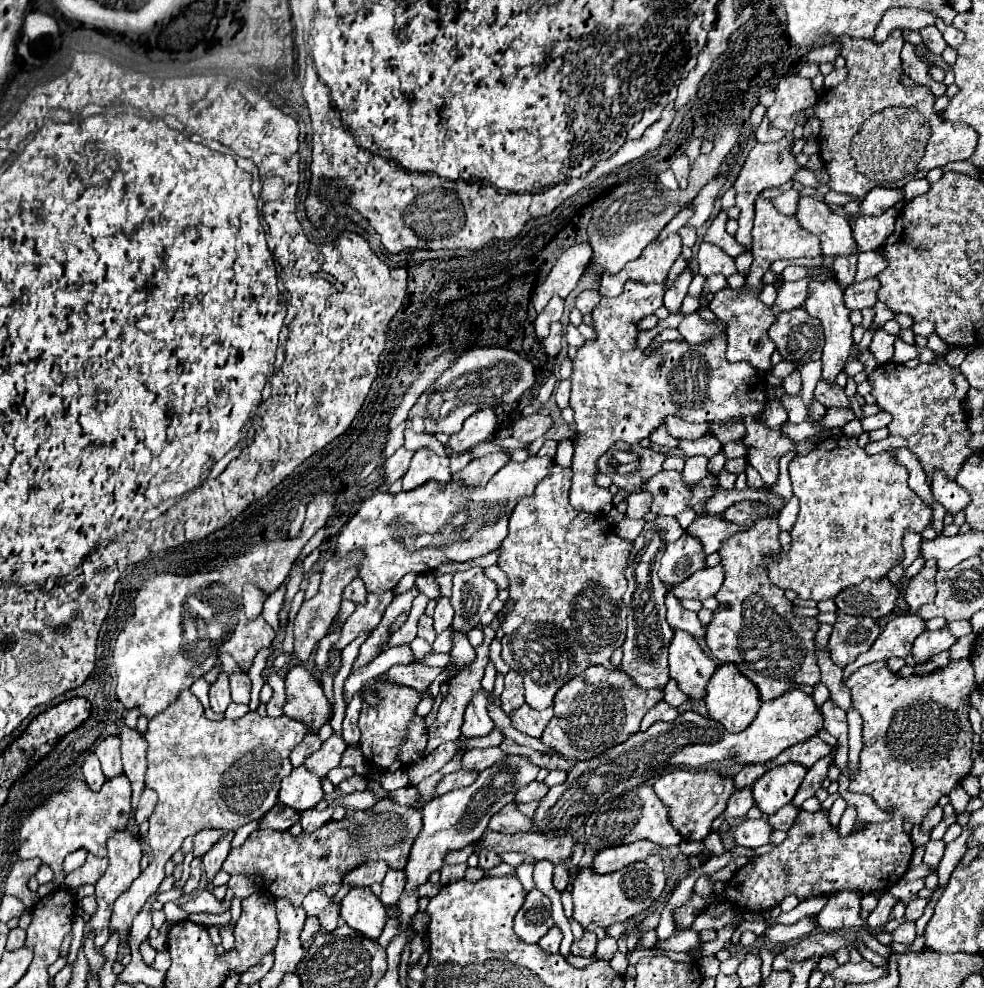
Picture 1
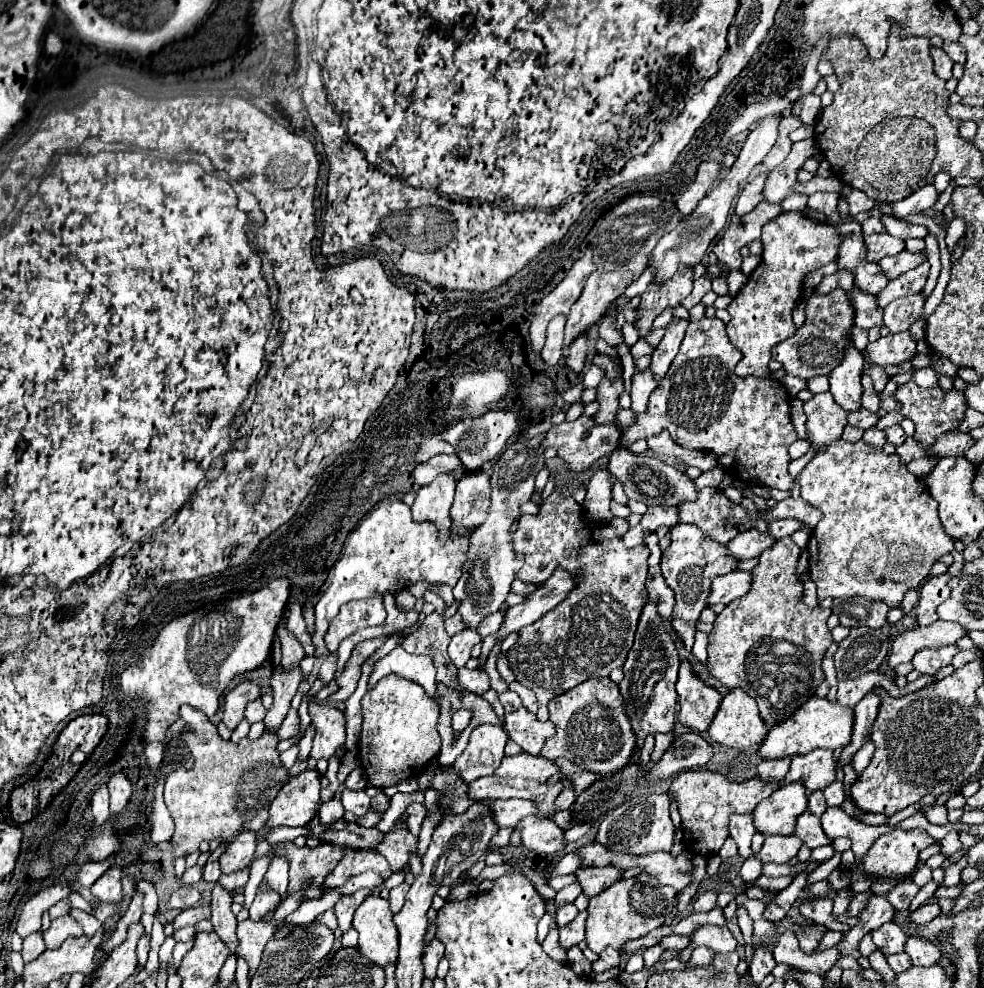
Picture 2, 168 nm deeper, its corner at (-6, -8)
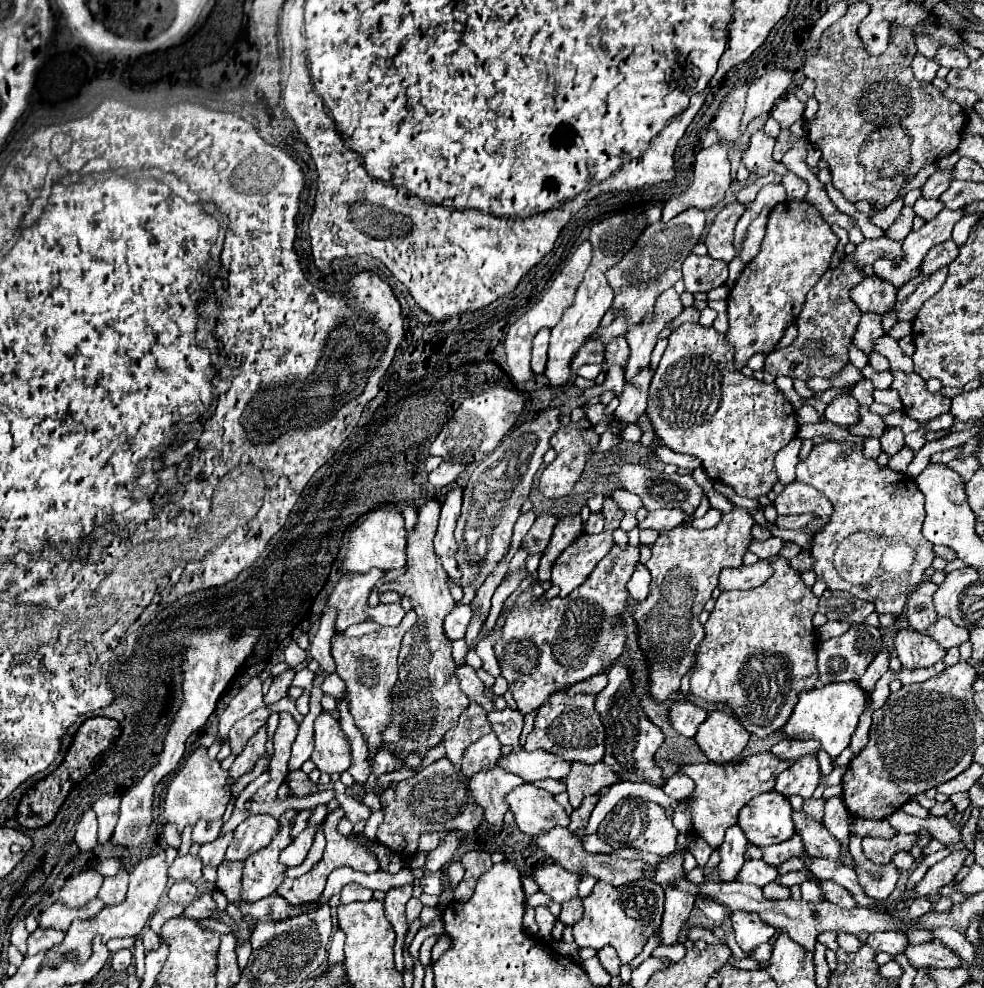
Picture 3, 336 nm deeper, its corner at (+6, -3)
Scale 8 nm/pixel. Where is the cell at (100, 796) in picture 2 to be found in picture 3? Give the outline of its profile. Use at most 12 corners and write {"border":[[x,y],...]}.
{"border":[[87,809],[77,825],[81,853],[97,847],[97,819]]}

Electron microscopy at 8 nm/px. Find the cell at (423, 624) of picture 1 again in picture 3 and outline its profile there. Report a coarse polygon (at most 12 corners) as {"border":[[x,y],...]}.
{"border":[[441,503],[419,509],[393,715],[381,733],[401,761],[425,757],[457,725],[459,689],[443,619],[455,601],[433,551]]}

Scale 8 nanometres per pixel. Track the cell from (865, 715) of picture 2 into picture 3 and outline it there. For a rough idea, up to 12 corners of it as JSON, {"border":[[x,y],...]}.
{"border":[[883,651],[859,679],[865,691],[873,691],[875,683],[889,667],[889,651]]}

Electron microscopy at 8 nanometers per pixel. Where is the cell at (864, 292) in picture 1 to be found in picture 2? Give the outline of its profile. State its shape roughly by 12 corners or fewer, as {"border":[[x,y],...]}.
{"border":[[929,262],[895,280],[877,294],[885,308],[897,298],[917,294],[929,276]]}

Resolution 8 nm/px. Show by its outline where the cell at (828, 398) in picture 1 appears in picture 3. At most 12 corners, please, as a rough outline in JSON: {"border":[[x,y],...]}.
{"border":[[861,407],[861,423],[849,431],[859,437],[881,437],[883,417]]}

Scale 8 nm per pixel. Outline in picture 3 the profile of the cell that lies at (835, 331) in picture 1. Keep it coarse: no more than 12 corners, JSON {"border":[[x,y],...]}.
{"border":[[841,393],[827,405],[827,421],[849,429],[859,423],[859,403]]}

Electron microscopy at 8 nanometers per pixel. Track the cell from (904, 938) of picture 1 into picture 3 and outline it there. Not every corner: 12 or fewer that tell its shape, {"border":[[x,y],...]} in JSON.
{"border":[[941,941],[909,945],[905,951],[915,967],[961,967],[961,959]]}

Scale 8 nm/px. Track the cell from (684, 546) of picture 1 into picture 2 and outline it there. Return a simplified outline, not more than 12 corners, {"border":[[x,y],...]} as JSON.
{"border":[[693,524],[671,528],[661,574],[689,650],[711,580],[735,570],[725,546]]}

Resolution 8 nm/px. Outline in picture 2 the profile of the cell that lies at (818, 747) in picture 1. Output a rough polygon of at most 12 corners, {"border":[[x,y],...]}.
{"border":[[833,750],[793,756],[785,782],[801,780],[809,792],[835,780]]}

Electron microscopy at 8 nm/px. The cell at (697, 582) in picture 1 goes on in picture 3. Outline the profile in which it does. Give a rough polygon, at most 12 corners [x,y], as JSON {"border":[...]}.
{"border":[[769,561],[721,571],[719,589],[753,589],[773,575]]}

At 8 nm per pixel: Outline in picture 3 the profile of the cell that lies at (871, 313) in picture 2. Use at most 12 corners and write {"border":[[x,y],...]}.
{"border":[[863,315],[853,343],[869,357],[885,331],[877,315]]}

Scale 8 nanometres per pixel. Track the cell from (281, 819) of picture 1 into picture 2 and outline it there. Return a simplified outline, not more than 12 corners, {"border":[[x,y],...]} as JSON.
{"border":[[319,816],[307,824],[321,842],[375,848],[383,838],[377,828],[365,828],[343,818],[331,826]]}

